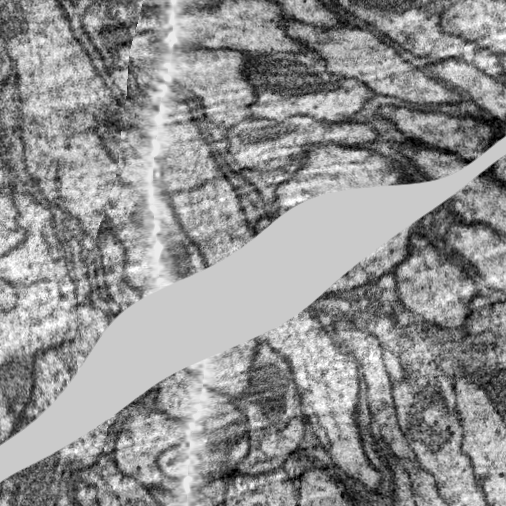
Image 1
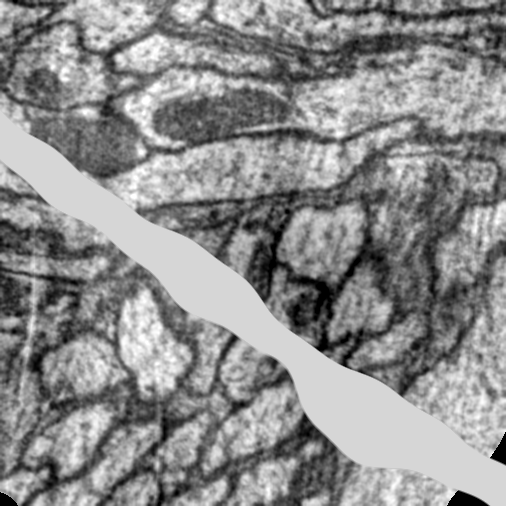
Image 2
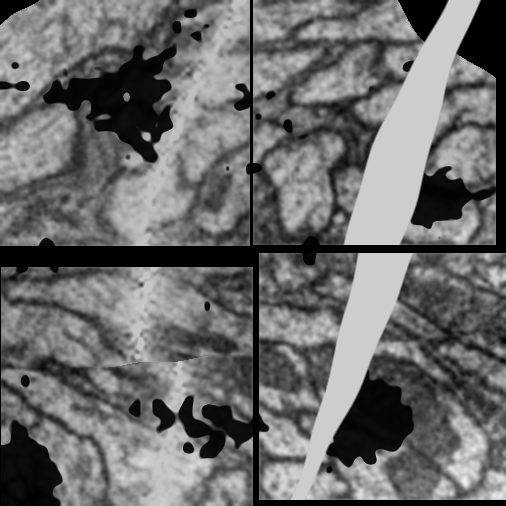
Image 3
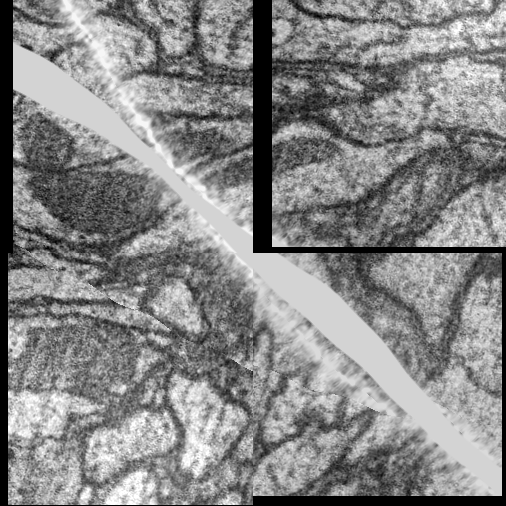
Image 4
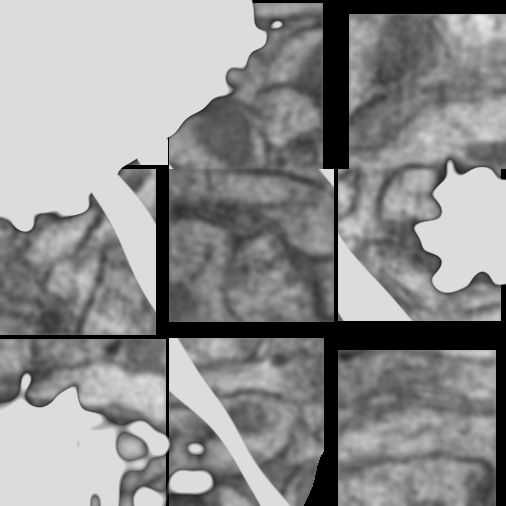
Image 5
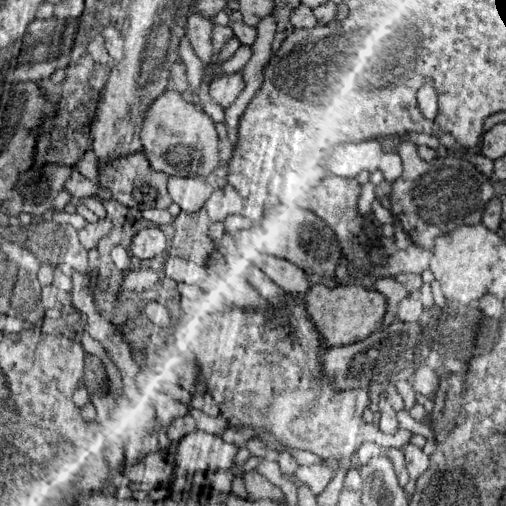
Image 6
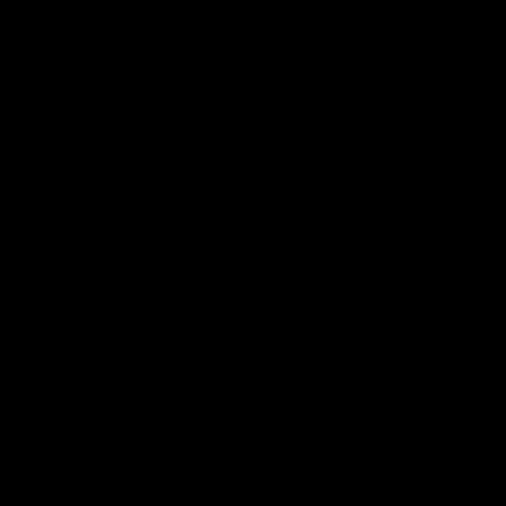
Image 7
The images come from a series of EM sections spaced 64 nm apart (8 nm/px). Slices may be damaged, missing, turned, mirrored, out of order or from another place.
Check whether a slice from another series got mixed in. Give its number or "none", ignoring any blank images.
6

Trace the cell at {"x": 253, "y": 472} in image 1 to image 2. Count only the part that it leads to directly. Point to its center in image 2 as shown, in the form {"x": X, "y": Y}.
{"x": 85, "y": 137}

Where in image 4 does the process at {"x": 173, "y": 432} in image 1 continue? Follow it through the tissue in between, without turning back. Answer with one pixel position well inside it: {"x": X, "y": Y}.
{"x": 123, "y": 48}

